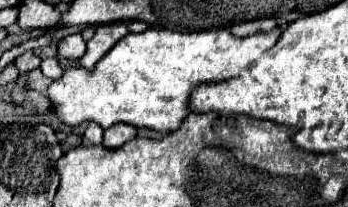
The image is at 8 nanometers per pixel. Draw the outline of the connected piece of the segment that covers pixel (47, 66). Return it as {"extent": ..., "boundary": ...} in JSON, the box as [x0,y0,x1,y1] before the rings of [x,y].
{"extent":[40,57,62,79],"boundary":[[[56,57],[54,59],[44,59],[42,65],[40,65],[40,69],[50,79],[60,79],[62,77],[62,65],[60,65],[60,61]]]}

